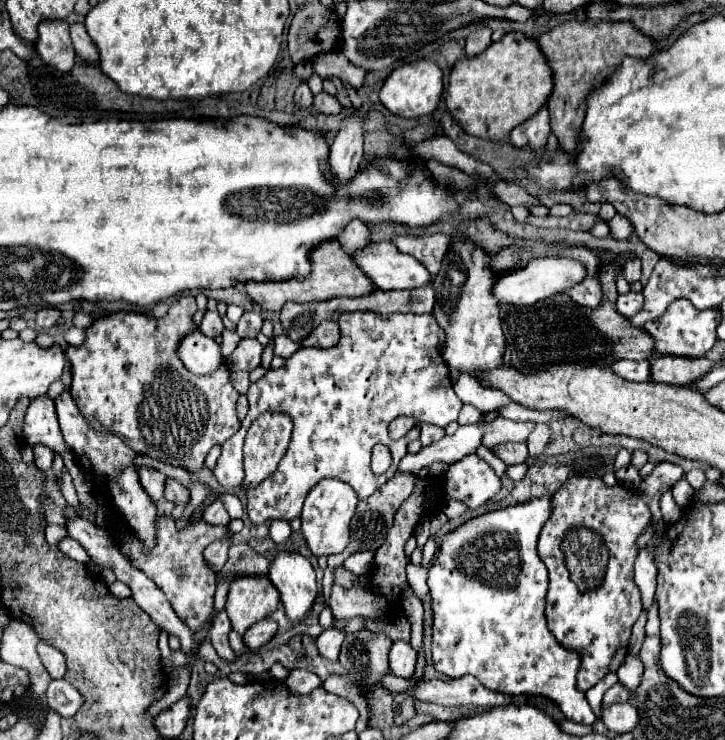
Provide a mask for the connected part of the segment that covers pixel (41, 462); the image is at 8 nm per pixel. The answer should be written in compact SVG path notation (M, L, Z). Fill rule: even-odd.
M34 446L34 464L40 468L40 470L50 470L52 468L52 458L54 458L54 452L46 446Z

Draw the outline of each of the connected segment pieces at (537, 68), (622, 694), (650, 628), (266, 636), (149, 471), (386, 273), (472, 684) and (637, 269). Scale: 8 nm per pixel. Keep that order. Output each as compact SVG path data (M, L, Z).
M508 32L480 56L464 58L454 66L448 80L446 106L468 134L502 142L510 136L512 128L546 106L554 88L552 76L552 68L538 42L522 32Z
M616 684L616 686L612 686L612 688L604 694L604 698L602 698L602 706L616 704L616 702L626 702L626 700L630 700L630 692L628 692L622 684Z
M654 602L654 606L652 606L650 612L648 612L648 620L646 620L646 636L654 636L654 634L658 634L658 624L660 624L660 620L658 620L656 602Z
M264 618L264 620L252 624L252 628L248 628L248 632L244 632L242 640L244 640L246 648L254 652L254 650L260 650L262 646L266 646L276 636L276 630L278 630L276 620Z
M138 468L138 476L140 476L140 484L146 490L146 494L156 502L164 496L164 482L166 476L154 468Z
M372 242L360 254L352 254L352 260L380 290L420 288L430 280L426 268L412 256L398 252L392 242Z
M390 672L386 676L382 676L380 684L384 690L392 692L392 694L400 694L400 692L406 692L406 690L412 690L414 694L414 700L420 700L420 702L434 702L434 704L440 704L440 706L468 706L468 708L494 708L494 706L506 706L510 704L510 698L508 694L502 694L502 692L492 692L488 688L484 688L474 676L462 676L458 680L452 680L452 682L442 682L442 680L422 680L422 678L398 678L398 676L392 676Z
M630 258L624 262L624 276L628 282L640 280L640 274L642 274L642 260L640 258Z

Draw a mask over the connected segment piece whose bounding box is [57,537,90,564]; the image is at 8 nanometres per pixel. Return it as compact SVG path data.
M71 537L62 539L57 545L64 554L77 562L86 564L90 560L90 556L87 554L86 550Z

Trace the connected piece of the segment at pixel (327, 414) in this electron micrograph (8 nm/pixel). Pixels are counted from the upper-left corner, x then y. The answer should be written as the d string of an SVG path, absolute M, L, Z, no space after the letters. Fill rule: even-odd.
M344 312L338 318L340 324L340 342L328 350L318 348L298 348L282 368L268 370L258 382L250 384L248 400L250 410L242 422L242 428L222 444L222 454L218 458L214 476L216 480L226 488L238 488L244 478L244 466L242 466L242 444L244 436L252 424L252 420L266 410L284 410L292 416L294 432L292 440L288 444L286 454L282 456L280 464L276 466L276 472L268 476L268 480L262 480L256 488L248 490L248 518L254 524L262 524L274 518L280 520L292 520L300 516L304 498L308 492L324 478L336 478L346 484L350 484L360 500L366 500L372 496L384 482L388 482L398 468L398 462L406 454L406 446L412 440L418 440L420 430L410 430L404 438L392 440L388 434L388 424L398 416L410 416L420 422L428 422L440 428L446 428L450 422L458 420L462 400L452 390L452 380L448 374L448 366L442 360L440 348L444 346L444 330L436 324L436 318L432 314L392 314L390 318L382 320L374 312ZM376 444L388 446L392 454L392 466L384 474L376 474L370 470L370 456L372 448Z

